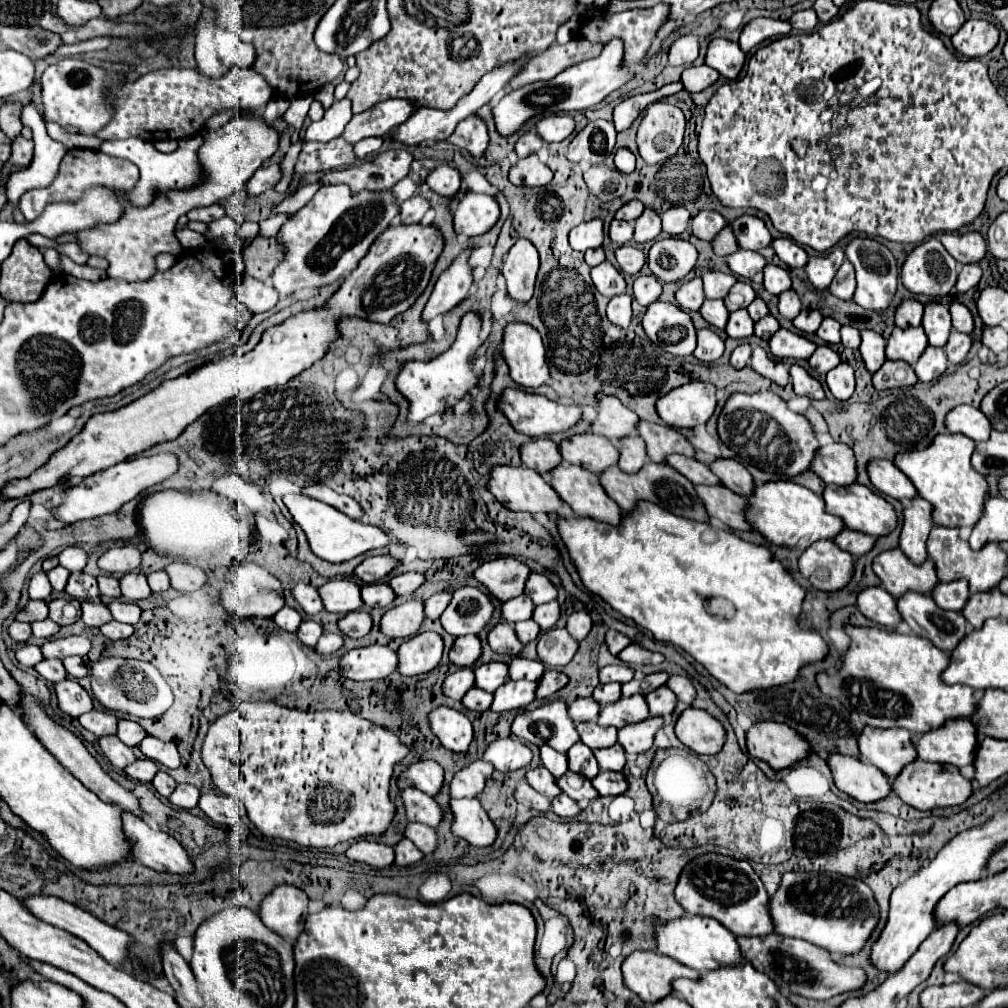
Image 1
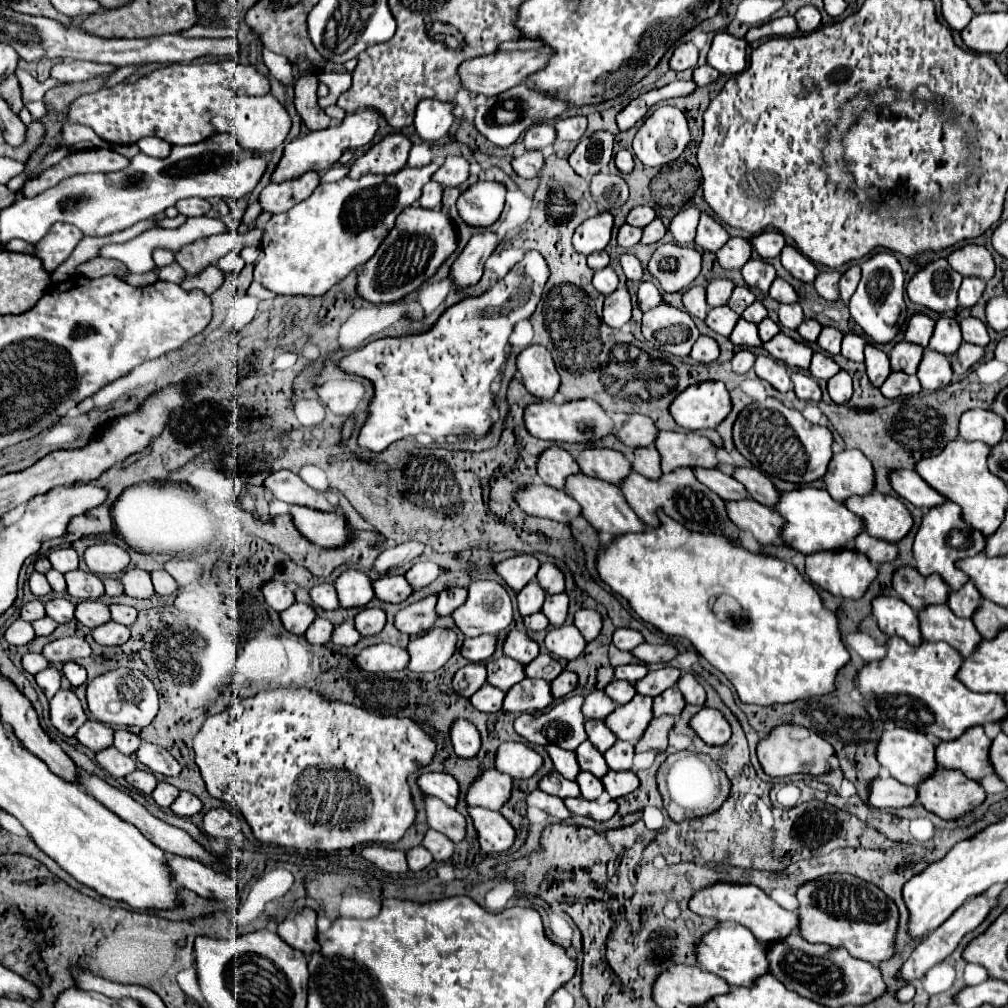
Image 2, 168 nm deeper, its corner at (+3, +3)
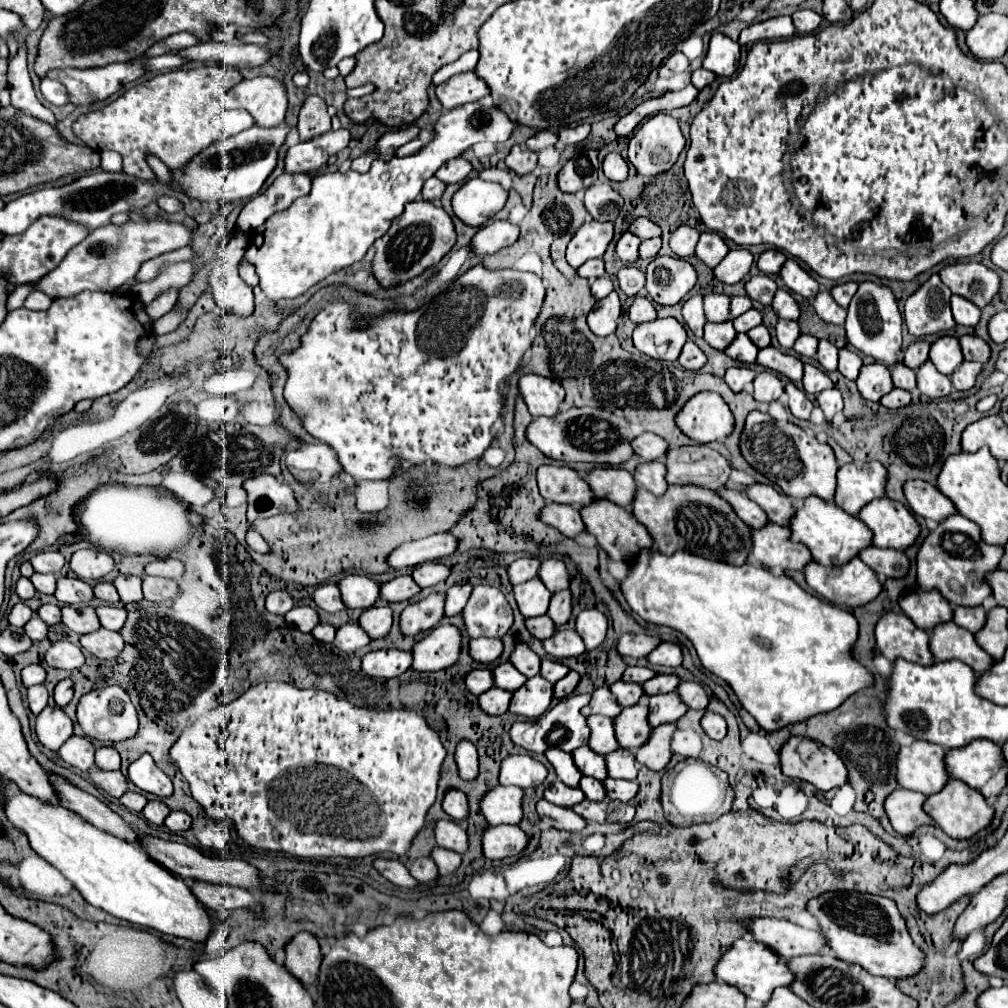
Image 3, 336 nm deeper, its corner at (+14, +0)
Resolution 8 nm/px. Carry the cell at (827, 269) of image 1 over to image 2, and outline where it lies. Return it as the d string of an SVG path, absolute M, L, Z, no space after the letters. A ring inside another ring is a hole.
M821 270L813 282L819 296L823 296L825 300L837 300L839 298L839 288L837 288L839 276L841 272L837 270Z

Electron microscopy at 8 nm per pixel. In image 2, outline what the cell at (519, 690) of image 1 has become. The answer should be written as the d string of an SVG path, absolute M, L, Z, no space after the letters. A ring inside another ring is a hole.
M525 678L511 686L503 700L503 710L507 712L539 712L553 702L549 692L549 682Z

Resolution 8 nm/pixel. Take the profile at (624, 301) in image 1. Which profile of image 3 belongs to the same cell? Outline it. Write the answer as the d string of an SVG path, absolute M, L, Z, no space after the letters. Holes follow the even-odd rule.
M612 291L606 299L598 301L596 307L588 313L588 327L592 333L606 337L616 331L618 317L620 317L620 299L618 293Z

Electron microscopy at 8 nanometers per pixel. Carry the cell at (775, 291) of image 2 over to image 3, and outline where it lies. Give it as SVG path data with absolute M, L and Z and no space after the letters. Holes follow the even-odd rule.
M784 289L776 291L774 295L774 301L772 301L772 309L776 311L776 315L780 319L790 319L790 321L798 321L800 317L800 307L798 303L792 299L792 295Z

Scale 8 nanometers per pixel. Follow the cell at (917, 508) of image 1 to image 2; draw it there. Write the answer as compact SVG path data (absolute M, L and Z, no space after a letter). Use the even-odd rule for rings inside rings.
M945 502L945 504L939 504L939 506L933 506L933 508L925 508L923 510L923 520L921 520L921 526L915 534L915 540L913 540L913 560L915 560L915 568L927 576L927 574L941 574L941 578L951 586L951 590L955 588L961 588L965 582L967 582L967 576L955 568L955 560L959 558L967 558L967 556L975 556L983 552L983 534L979 530L973 530L971 526L963 524L961 522L961 516L959 516L959 506L953 504L953 502ZM951 530L961 530L961 532L969 532L969 542L963 546L963 548L955 548L949 544L949 534Z

